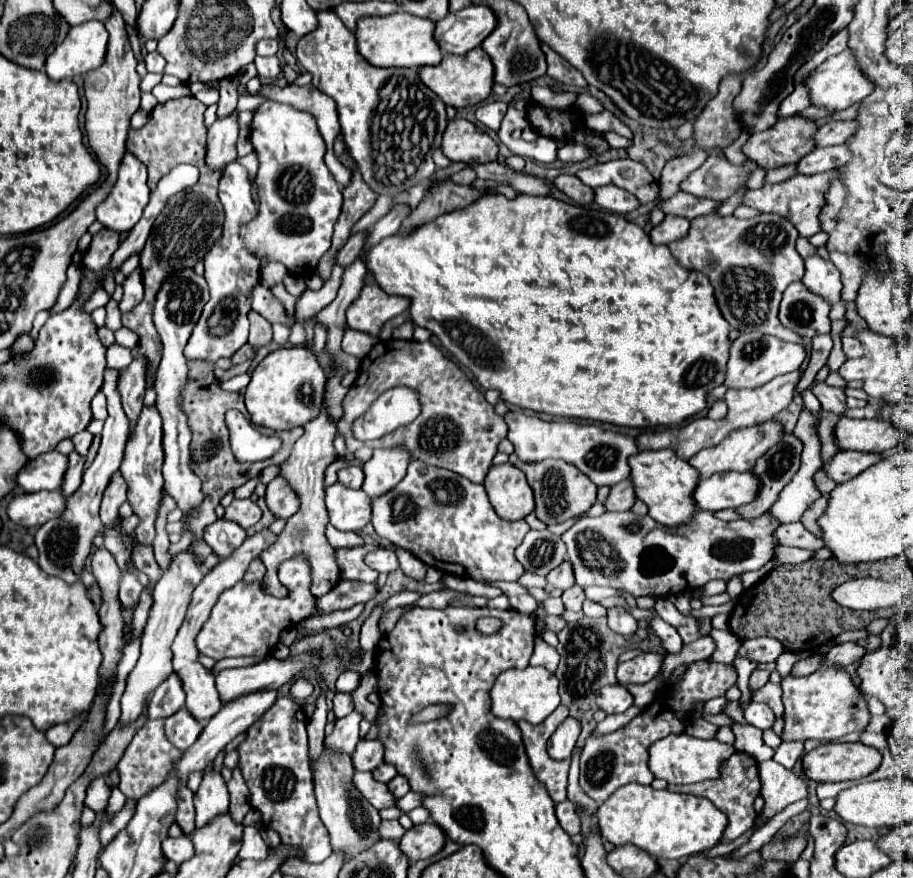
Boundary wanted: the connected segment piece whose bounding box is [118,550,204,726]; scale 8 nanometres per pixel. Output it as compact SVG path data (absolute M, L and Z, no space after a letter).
M182 550L170 558L168 570L162 574L158 584L154 586L154 592L152 592L154 606L150 610L148 624L146 624L144 634L142 634L142 646L140 646L142 654L138 658L138 664L134 666L134 670L126 678L126 688L124 688L124 694L120 700L122 714L120 714L118 722L122 726L130 726L146 712L148 698L172 674L172 648L170 646L178 634L178 628L184 622L184 614L186 614L188 602L192 598L192 590L196 588L200 578L204 578L204 572L202 572L200 564L196 562L196 556L190 550Z

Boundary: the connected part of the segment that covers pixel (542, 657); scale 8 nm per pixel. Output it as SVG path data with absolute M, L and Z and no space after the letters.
M536 636L536 642L534 642L534 652L532 652L532 658L530 658L530 666L544 666L546 670L554 672L556 666L558 666L558 652L556 648L548 646L542 638Z

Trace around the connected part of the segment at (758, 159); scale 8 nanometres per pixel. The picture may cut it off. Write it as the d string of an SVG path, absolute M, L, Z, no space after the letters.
M790 116L790 118L778 120L768 130L754 132L746 140L746 144L742 146L742 152L746 154L748 160L752 160L754 164L758 164L764 170L786 166L786 164L796 164L796 162L800 162L802 156L806 156L810 150L814 150L814 140L812 140L812 134L814 132L816 132L816 126L814 126L812 120Z

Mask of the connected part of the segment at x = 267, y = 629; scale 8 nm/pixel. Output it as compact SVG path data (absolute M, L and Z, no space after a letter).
M296 556L283 562L278 571L279 580L288 588L288 598L272 598L262 592L260 582L238 582L220 594L214 604L208 620L204 622L196 644L200 654L210 656L214 660L232 658L232 656L260 656L268 654L280 640L280 632L300 624L308 618L308 610L312 610L312 592L308 590L308 562L303 556Z

